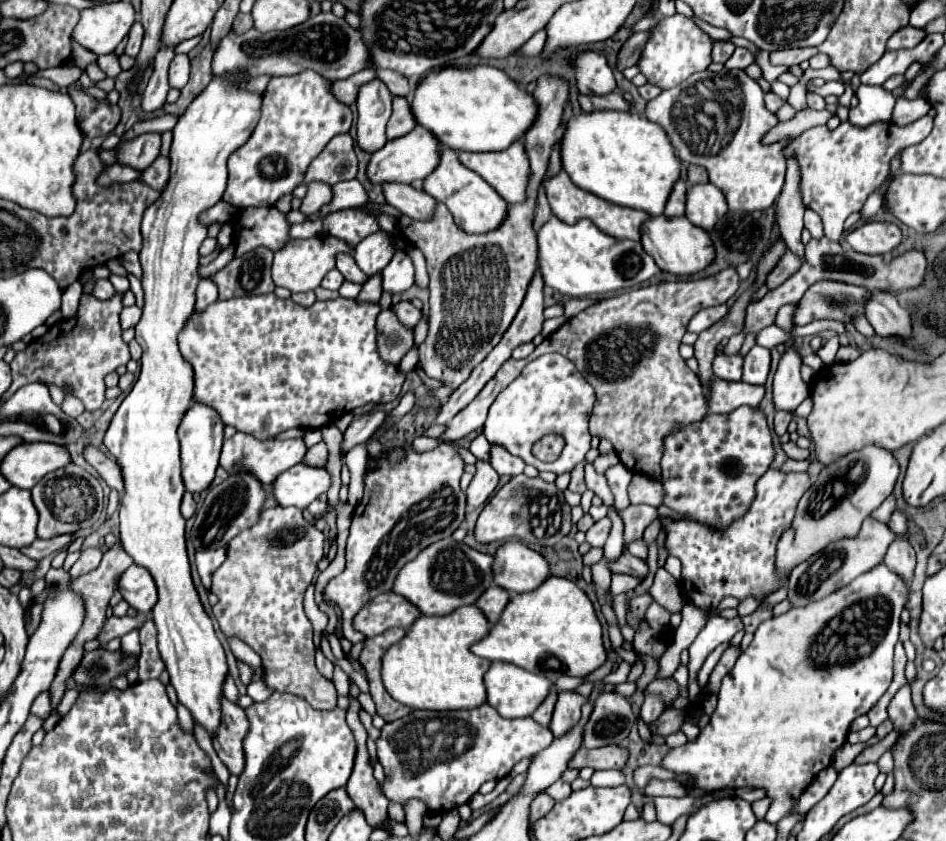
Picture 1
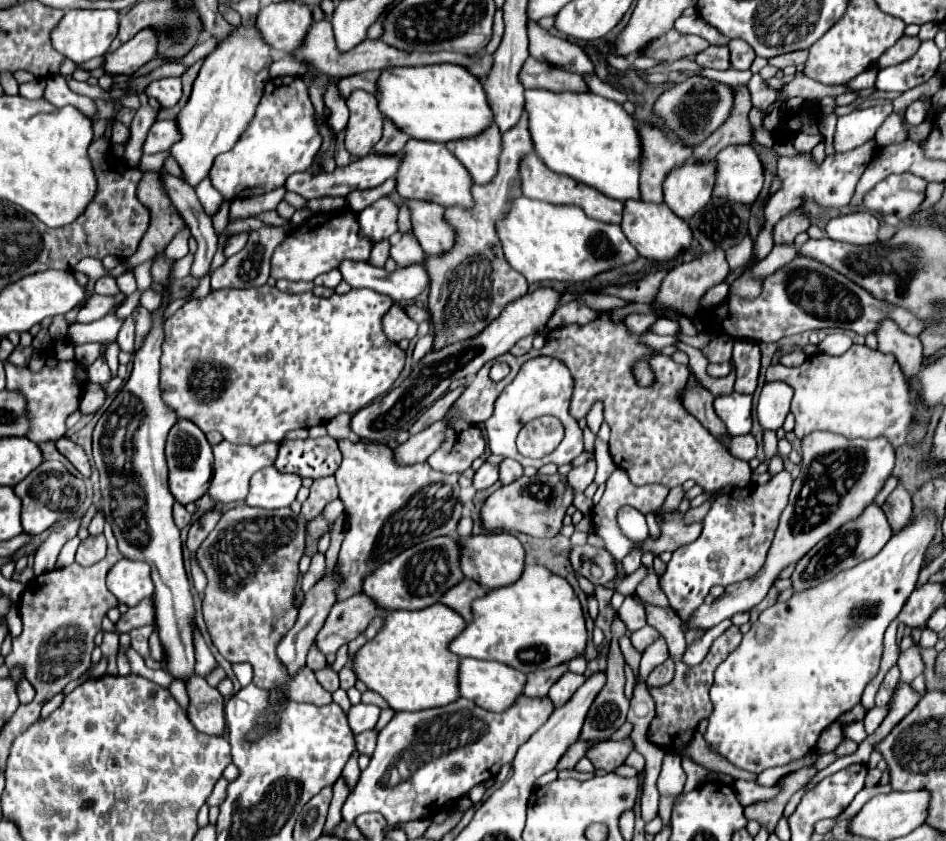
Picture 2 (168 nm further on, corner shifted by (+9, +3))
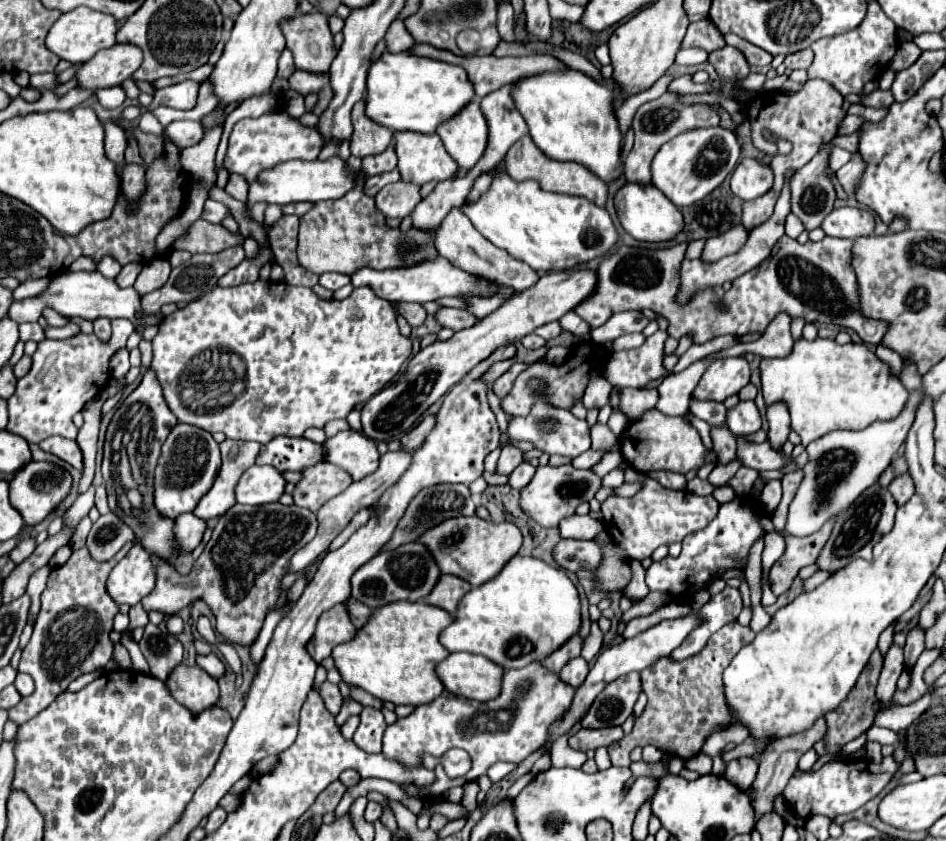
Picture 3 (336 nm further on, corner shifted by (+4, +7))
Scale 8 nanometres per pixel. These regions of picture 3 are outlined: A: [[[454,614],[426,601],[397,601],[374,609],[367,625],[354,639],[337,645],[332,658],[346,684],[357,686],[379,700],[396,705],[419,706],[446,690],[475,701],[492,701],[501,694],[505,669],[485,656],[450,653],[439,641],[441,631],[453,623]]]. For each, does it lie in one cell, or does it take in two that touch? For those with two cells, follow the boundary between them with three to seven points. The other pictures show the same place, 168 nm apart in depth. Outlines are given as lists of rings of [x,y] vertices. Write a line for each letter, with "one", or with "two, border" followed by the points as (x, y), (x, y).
A: two, border (450, 653), (435, 669), (445, 690)

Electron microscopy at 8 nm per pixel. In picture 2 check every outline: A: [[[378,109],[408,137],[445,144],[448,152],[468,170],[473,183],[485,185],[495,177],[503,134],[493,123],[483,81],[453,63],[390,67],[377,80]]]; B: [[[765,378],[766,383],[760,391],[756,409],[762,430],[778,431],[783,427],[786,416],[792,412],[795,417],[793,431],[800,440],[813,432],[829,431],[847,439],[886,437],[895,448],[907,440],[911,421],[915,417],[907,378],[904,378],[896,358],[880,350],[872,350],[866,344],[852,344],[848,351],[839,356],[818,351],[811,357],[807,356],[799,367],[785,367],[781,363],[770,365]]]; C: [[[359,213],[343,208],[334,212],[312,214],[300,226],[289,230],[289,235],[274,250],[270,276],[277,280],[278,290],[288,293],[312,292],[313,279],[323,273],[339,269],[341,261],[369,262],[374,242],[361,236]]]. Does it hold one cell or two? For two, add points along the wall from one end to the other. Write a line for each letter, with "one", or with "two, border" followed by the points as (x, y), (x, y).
A: two, border (492, 123), (477, 135), (449, 140), (445, 144)
B: two, border (766, 382), (781, 380), (793, 391), (790, 400), (790, 411)
C: two, border (277, 280), (286, 278), (288, 280), (312, 281)

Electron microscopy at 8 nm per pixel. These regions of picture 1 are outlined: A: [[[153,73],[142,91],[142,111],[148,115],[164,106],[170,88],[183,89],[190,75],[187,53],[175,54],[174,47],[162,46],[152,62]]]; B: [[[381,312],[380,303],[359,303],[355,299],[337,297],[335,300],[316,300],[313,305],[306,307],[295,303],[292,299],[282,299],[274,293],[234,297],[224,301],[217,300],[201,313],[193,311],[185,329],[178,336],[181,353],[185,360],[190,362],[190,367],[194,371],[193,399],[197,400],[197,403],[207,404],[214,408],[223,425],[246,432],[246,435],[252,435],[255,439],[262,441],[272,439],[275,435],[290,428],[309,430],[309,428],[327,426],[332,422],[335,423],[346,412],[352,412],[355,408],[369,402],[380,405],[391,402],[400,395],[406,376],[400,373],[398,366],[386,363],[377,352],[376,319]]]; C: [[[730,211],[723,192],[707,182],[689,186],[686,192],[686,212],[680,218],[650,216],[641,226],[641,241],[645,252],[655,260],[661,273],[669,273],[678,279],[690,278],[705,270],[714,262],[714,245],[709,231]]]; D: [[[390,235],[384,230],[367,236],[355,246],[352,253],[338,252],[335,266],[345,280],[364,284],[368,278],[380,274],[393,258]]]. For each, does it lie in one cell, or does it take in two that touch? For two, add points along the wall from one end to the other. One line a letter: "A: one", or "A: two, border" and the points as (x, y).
A: two, border (176, 55), (170, 61), (167, 70), (170, 87)
B: one
C: two, border (684, 216), (696, 225), (708, 231)
D: two, border (352, 253), (351, 255), (356, 265), (368, 277)

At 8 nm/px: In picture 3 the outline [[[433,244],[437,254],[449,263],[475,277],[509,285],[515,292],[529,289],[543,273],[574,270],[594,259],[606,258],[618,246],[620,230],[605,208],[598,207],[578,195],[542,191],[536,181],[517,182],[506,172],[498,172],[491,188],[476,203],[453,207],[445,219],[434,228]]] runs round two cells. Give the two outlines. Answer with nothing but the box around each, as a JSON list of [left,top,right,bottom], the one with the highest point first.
[[460,172,620,275],[433,207,538,292]]

